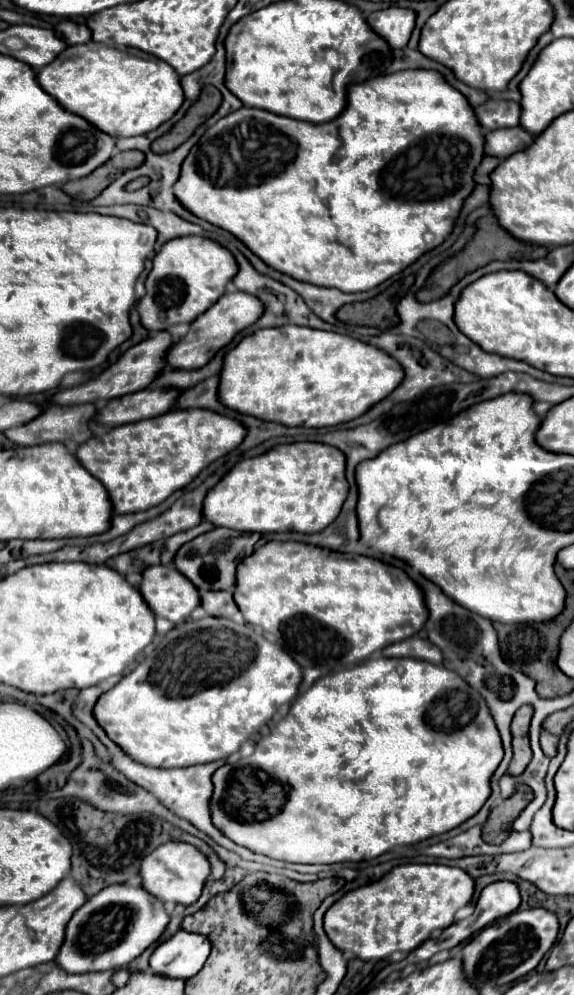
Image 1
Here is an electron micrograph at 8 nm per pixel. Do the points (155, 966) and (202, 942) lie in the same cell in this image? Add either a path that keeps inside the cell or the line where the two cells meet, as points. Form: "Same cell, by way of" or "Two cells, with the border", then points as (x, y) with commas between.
Same cell, by way of (182, 945)

